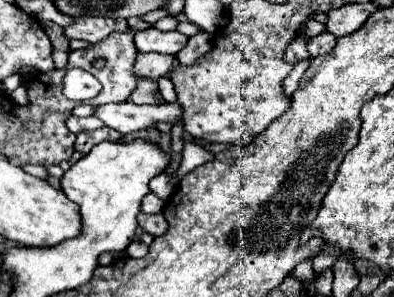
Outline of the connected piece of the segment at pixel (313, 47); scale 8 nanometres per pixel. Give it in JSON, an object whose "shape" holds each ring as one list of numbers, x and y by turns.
{"shape":[[322,32,322,34,308,40,308,52,310,52,312,58,328,54,334,46,336,46,336,36,330,34,330,32]]}

